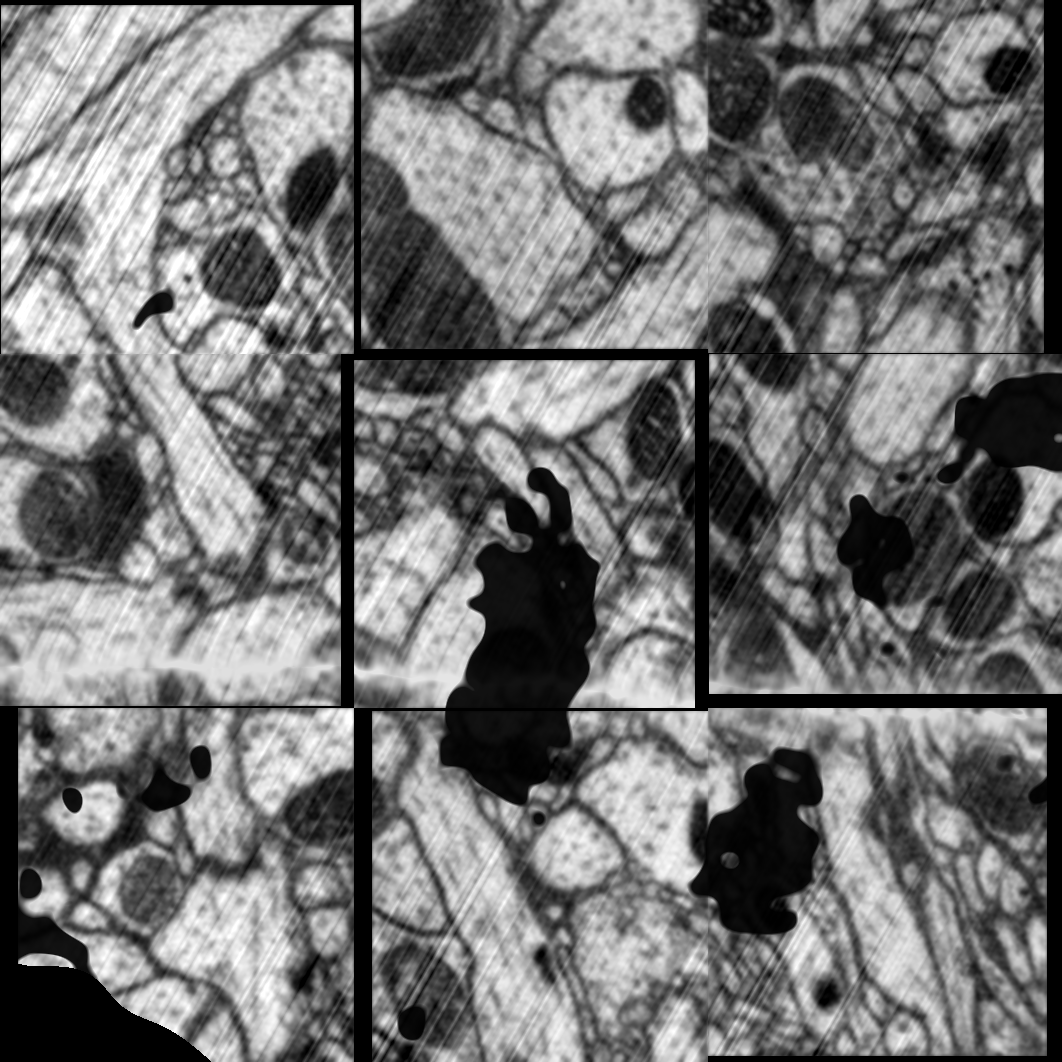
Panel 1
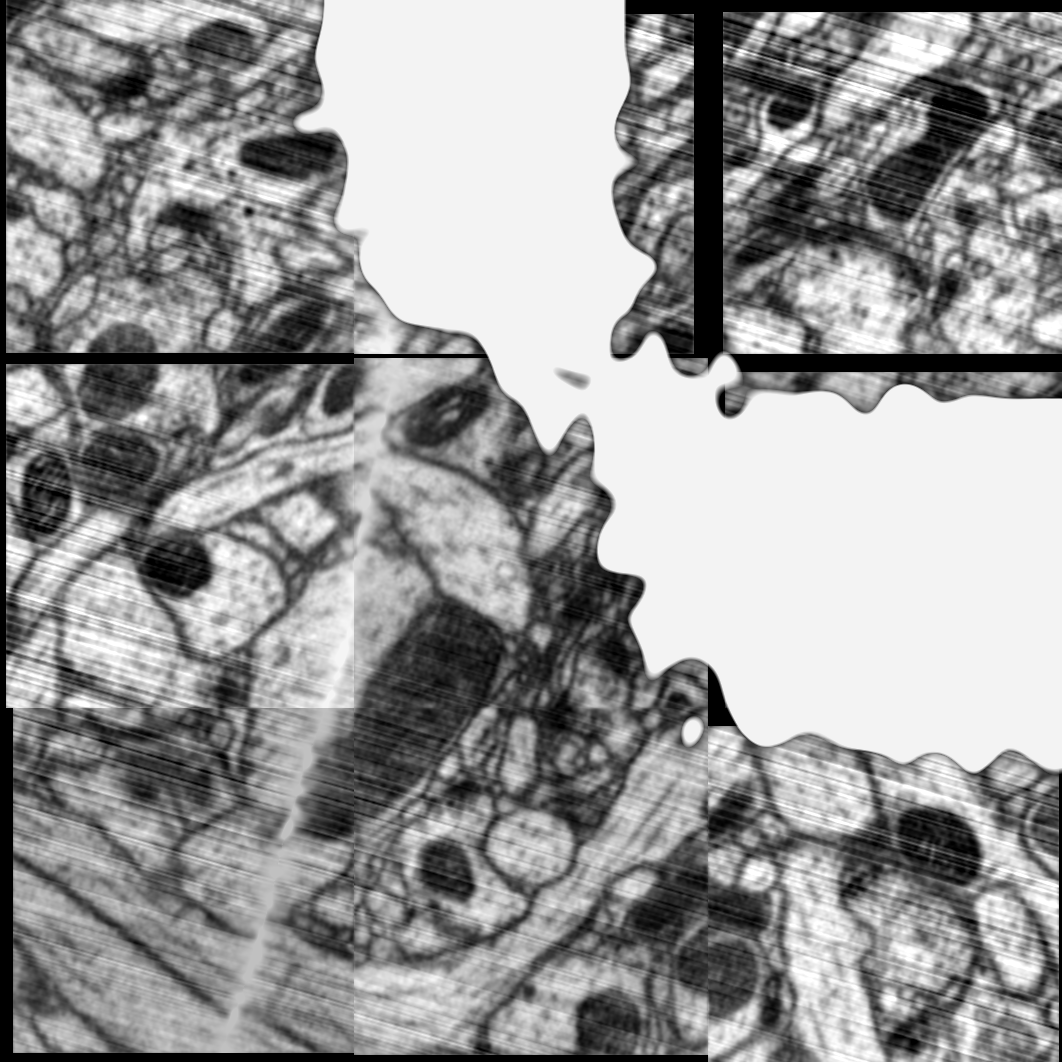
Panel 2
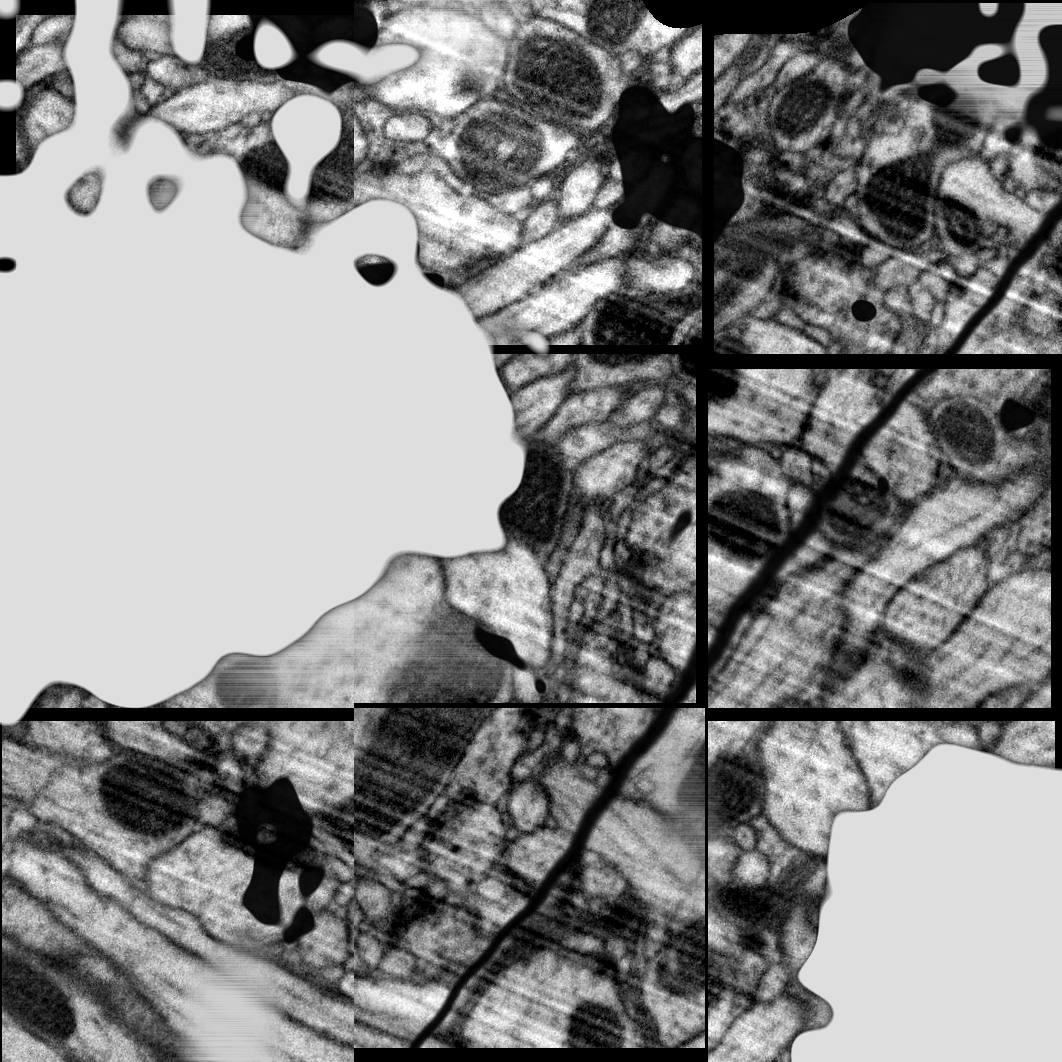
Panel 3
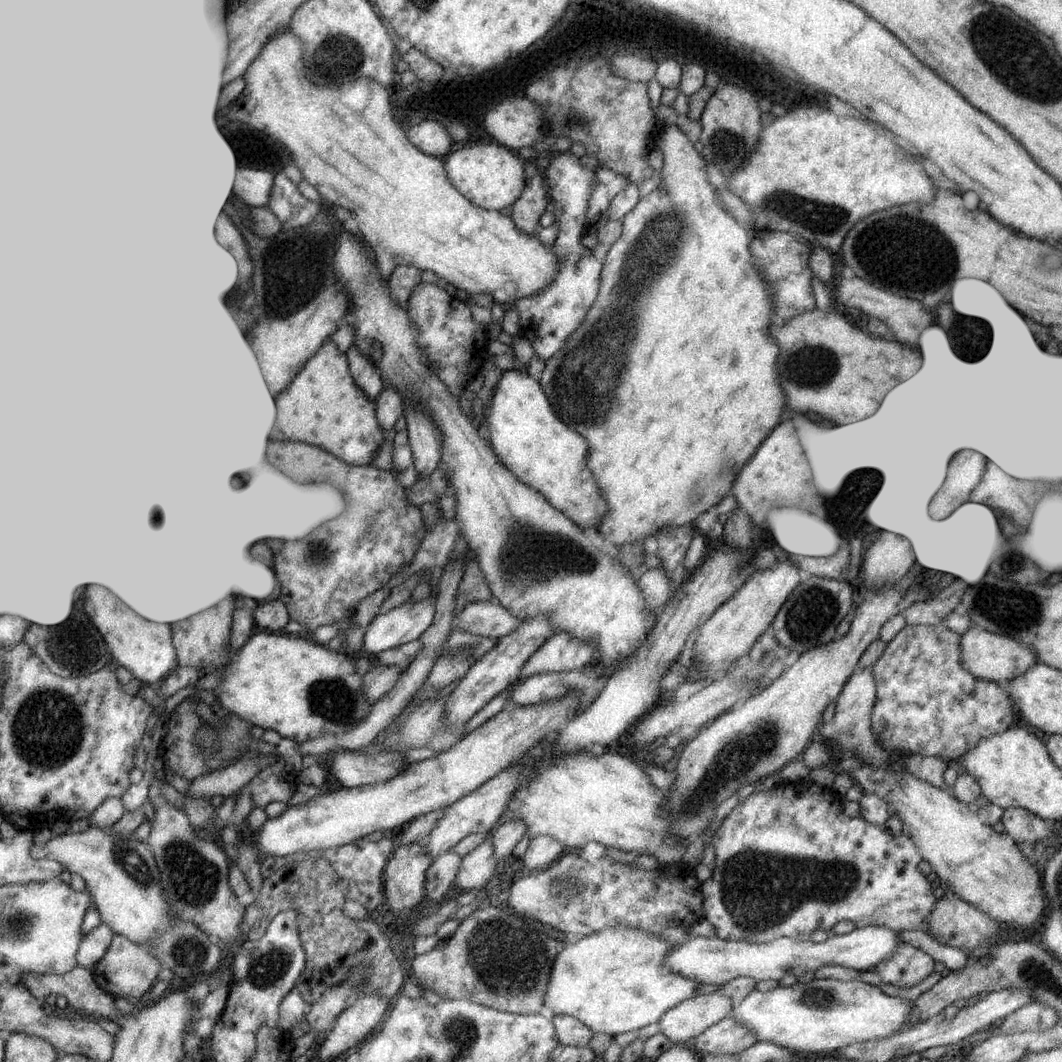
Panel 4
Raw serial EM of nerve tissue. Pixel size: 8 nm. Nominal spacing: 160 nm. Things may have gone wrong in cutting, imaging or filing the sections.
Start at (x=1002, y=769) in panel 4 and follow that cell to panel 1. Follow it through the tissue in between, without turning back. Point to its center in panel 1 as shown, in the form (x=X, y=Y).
(x=985, y=56)

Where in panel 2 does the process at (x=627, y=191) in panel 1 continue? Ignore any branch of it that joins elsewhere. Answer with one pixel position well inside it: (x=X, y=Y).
(x=254, y=532)

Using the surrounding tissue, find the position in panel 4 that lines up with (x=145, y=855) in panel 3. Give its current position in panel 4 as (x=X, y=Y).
(x=908, y=195)

